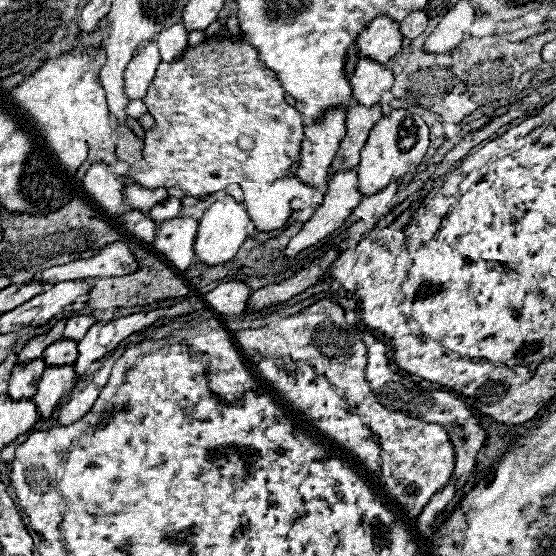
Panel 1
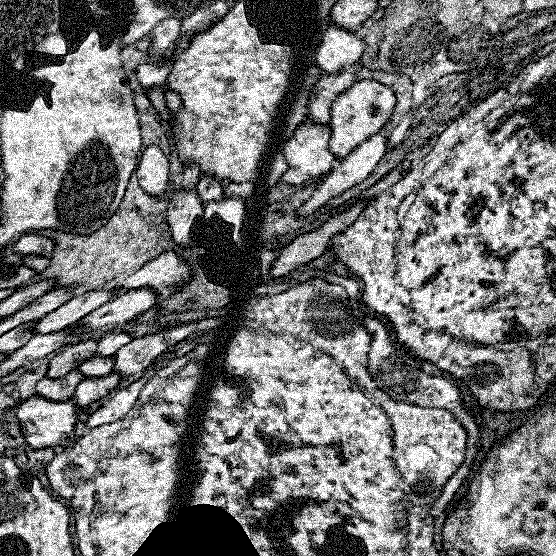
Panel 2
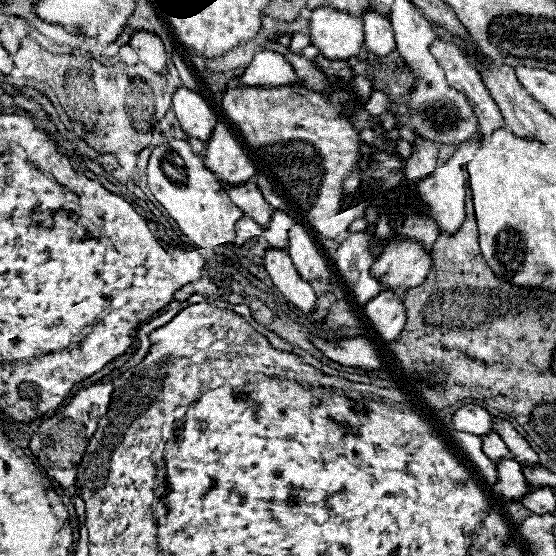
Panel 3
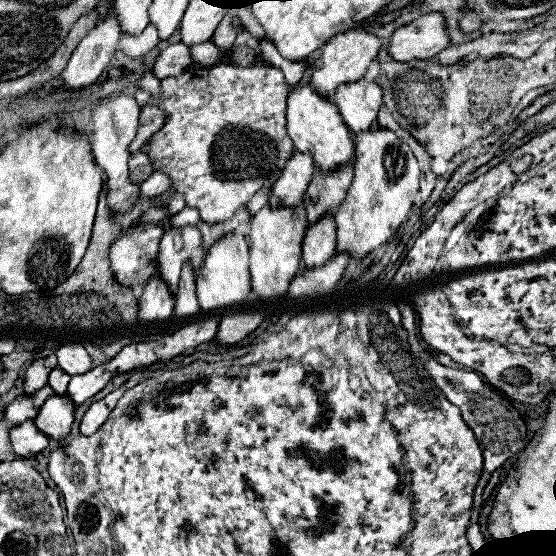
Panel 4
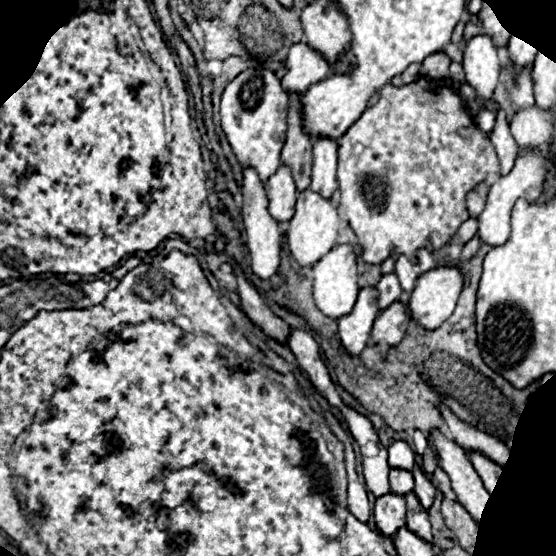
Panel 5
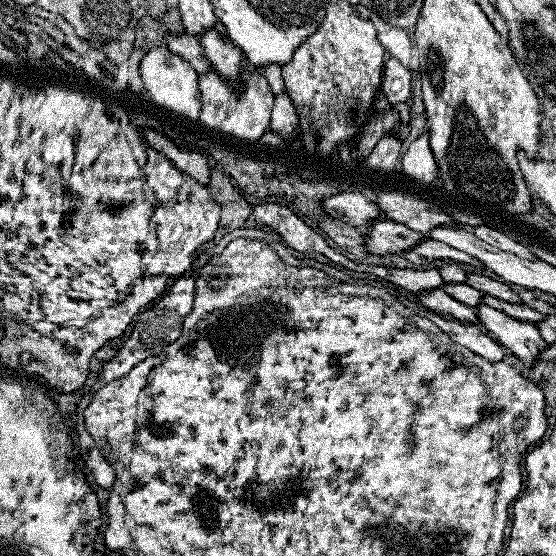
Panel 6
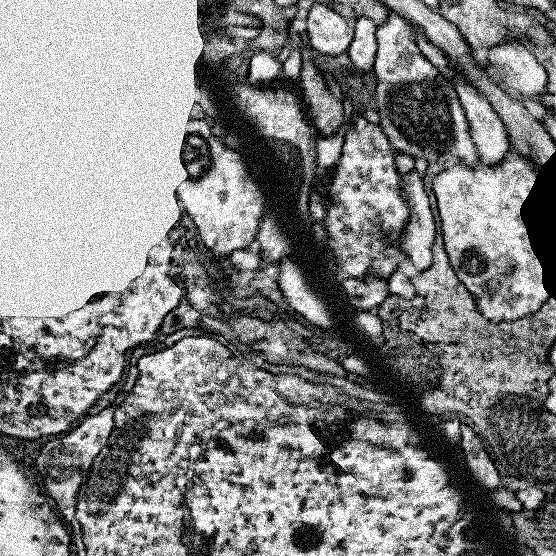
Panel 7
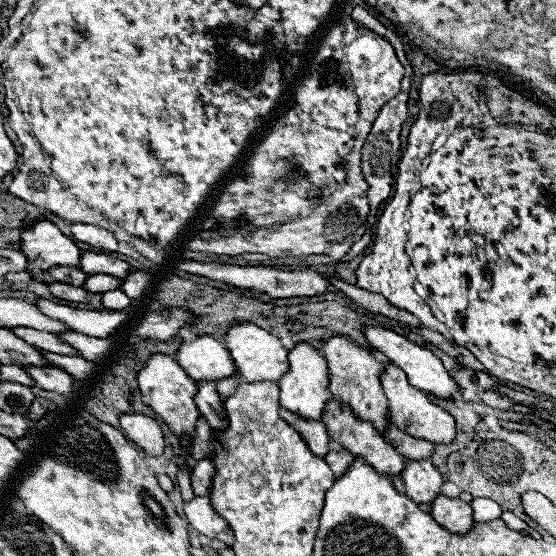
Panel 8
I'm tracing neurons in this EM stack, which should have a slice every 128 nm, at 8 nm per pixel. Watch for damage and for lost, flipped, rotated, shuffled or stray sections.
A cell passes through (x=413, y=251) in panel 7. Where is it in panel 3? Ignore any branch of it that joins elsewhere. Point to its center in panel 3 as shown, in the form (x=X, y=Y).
(x=444, y=192)

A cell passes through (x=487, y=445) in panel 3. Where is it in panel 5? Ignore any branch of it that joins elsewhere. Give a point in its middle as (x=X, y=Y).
(x=401, y=482)

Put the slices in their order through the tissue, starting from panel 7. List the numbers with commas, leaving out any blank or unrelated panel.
7, 3, 4, 5, 1, 2, 8, 6

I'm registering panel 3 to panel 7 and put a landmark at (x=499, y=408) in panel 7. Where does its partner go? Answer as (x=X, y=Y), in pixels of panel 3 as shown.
(x=531, y=418)

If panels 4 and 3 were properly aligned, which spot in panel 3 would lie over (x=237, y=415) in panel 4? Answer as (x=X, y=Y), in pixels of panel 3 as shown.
(x=333, y=419)

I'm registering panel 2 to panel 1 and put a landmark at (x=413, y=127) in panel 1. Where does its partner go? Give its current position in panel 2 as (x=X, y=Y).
(x=382, y=108)

